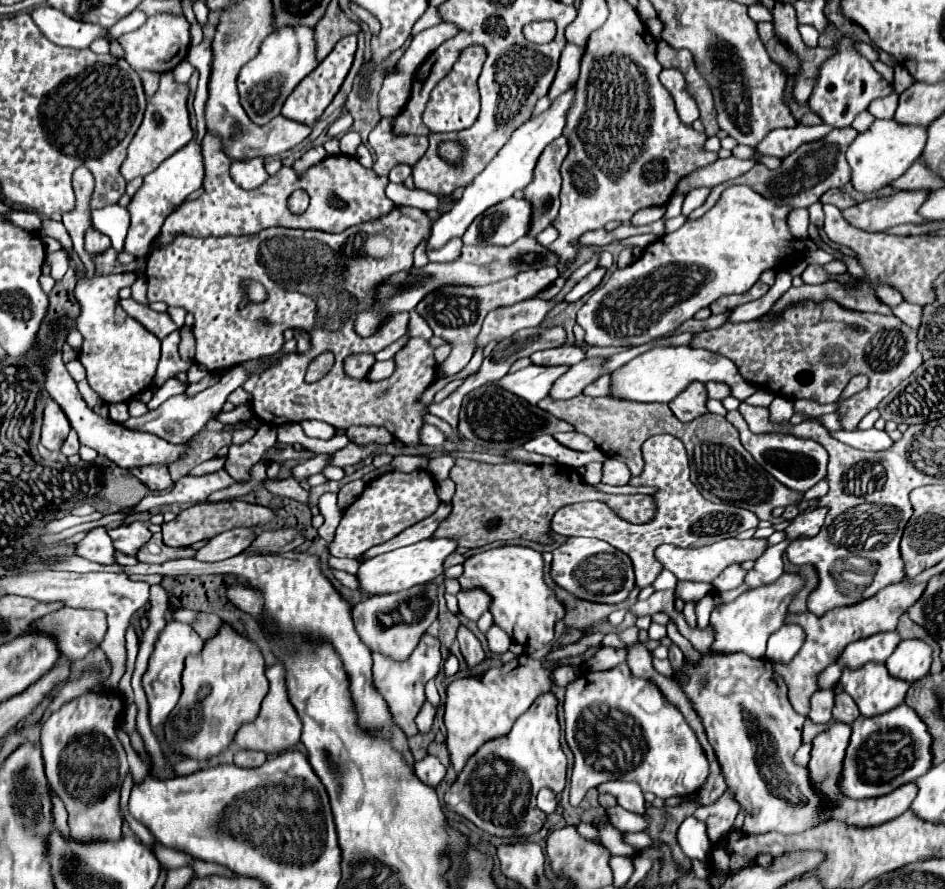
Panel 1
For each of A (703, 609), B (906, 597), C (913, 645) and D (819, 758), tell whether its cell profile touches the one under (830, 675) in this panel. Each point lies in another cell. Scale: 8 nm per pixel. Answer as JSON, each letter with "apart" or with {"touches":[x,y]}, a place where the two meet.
{"A":"apart","B":{"touches":[846,646]},"C":{"touches":[892,652]},"D":"apart"}

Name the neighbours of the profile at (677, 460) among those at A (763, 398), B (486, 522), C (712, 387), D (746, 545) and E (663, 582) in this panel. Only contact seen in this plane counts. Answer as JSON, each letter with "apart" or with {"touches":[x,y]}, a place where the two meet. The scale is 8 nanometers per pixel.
{"A":"apart","B":{"touches":[611,506]},"C":"apart","D":{"touches":[677,546]},"E":{"touches":[656,576]}}

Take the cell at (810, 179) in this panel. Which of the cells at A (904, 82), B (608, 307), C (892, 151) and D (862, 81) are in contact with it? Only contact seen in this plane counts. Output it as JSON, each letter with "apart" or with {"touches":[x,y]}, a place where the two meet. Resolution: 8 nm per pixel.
{"A":"apart","B":{"touches":[747,186]},"C":{"touches":[847,159]},"D":{"touches":[842,127]}}

